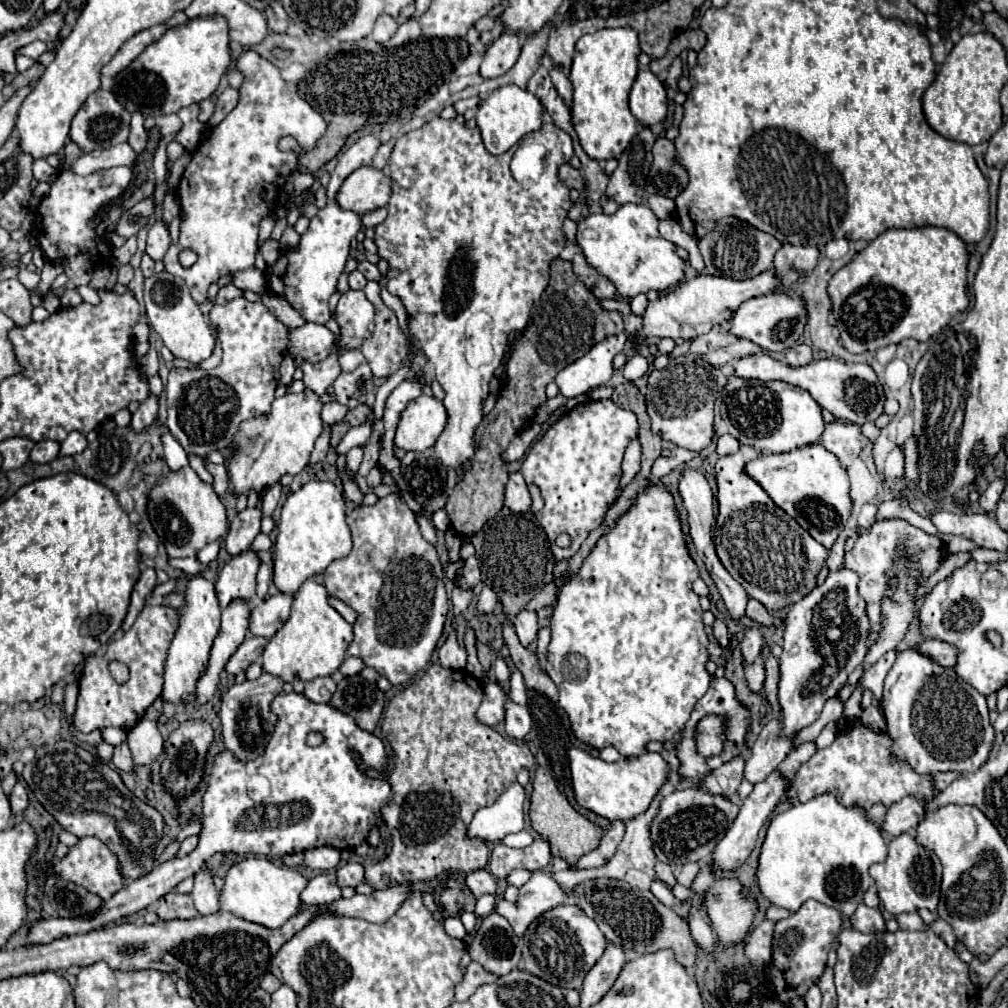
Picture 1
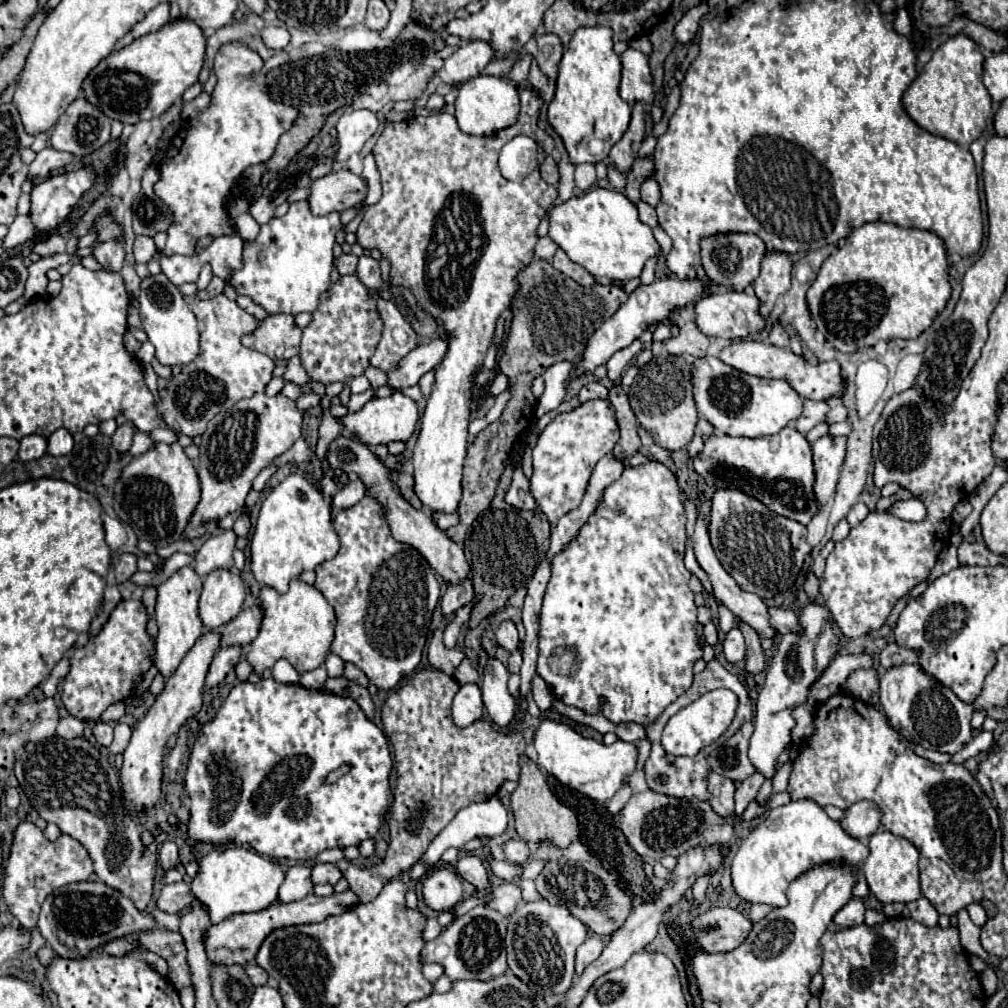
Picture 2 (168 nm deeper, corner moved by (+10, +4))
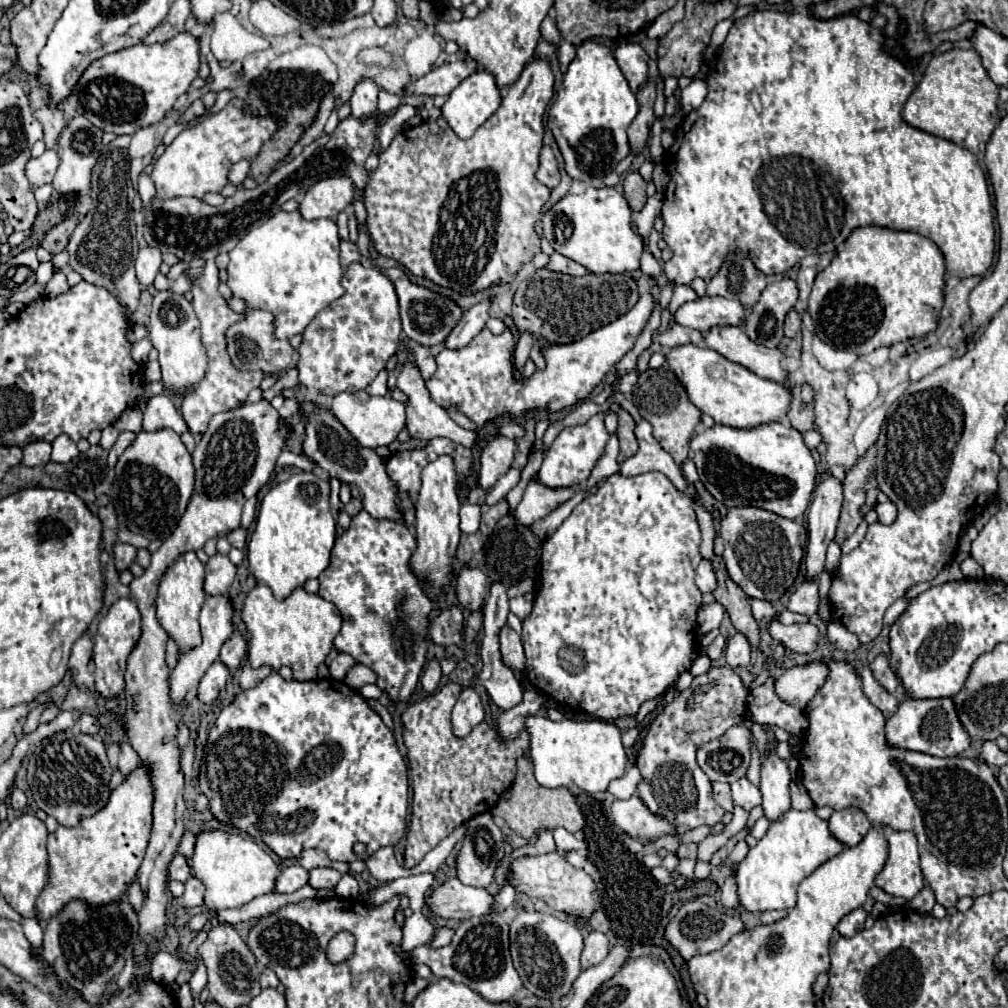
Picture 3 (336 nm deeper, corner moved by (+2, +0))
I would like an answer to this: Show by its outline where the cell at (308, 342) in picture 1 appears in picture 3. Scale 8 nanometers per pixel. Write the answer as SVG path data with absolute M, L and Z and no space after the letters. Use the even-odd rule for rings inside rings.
M248 309L244 313L244 321L234 323L226 331L228 353L230 353L230 359L236 365L236 369L264 371L266 375L278 375L278 373L284 373L286 369L296 367L296 363L298 363L298 349L294 349L290 345L290 341L286 341L286 339L276 339L276 335L274 335L274 321L276 319L272 319L272 315L268 315L268 311Z

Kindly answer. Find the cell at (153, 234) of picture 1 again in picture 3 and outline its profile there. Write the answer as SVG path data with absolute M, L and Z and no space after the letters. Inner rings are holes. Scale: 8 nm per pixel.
M144 247L140 249L136 257L136 277L142 285L152 285L154 277L158 275L158 269L162 265L162 253L156 247Z

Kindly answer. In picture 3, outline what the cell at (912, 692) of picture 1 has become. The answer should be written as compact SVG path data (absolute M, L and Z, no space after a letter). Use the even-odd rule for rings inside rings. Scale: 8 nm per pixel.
M906 697L898 703L898 709L886 719L886 739L894 747L928 753L934 757L956 757L970 747L970 735L964 731L956 715L952 699L912 699Z

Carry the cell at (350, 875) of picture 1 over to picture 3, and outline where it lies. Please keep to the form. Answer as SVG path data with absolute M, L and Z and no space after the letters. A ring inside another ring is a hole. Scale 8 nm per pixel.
M312 869L310 871L310 883L314 889L328 889L332 891L336 887L336 883L340 881L340 873L336 869Z

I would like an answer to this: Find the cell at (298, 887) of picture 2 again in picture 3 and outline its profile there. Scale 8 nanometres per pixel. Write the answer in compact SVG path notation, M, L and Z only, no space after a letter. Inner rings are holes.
M300 865L286 867L286 869L280 873L278 881L276 881L276 891L278 891L278 893L294 893L294 891L298 891L300 887L308 885L308 875L310 875L310 873L308 873L304 867L300 867Z

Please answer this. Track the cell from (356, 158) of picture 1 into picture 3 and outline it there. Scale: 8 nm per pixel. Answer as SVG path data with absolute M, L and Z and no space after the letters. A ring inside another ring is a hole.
M362 81L356 85L354 95L350 99L352 115L357 119L366 119L369 116L378 118L378 87L372 81Z

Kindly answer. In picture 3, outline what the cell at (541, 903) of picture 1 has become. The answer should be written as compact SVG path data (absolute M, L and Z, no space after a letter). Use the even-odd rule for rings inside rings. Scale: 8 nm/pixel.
M448 879L432 889L426 903L434 915L464 921L476 915L488 915L494 907L494 895L482 887L468 887L458 879Z

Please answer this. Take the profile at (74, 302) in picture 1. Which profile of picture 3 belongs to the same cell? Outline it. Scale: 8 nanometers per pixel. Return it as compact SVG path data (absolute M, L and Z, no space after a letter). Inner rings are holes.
M58 271L58 273L50 279L50 283L46 285L46 295L48 295L48 297L56 297L56 295L64 293L66 289L70 289L70 285L66 283L64 273L62 273L62 271Z

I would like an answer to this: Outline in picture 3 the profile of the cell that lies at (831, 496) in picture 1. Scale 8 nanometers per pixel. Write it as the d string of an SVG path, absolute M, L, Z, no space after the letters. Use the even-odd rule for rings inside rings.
M768 423L756 429L714 425L694 435L690 447L700 481L726 507L760 507L786 519L802 517L808 511L818 471L802 433L792 425Z

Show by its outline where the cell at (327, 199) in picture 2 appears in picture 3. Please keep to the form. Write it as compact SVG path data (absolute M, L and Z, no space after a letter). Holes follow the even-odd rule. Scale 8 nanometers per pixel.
M348 177L322 179L312 185L300 201L300 213L304 219L336 219L354 199L356 187Z

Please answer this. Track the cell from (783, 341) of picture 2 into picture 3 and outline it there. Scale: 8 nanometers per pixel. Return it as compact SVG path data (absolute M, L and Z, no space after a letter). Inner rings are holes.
M790 311L790 313L786 315L784 335L786 335L788 339L794 339L798 333L800 333L800 317L798 317L798 313L796 313L796 311Z

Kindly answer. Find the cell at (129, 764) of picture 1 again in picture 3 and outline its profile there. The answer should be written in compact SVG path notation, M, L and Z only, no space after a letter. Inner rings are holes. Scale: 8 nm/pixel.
M82 715L82 717L78 719L78 725L80 725L80 729L82 729L84 733L88 733L88 735L92 735L92 737L96 737L96 735L102 733L102 727L100 727L98 719L92 717L92 715Z

